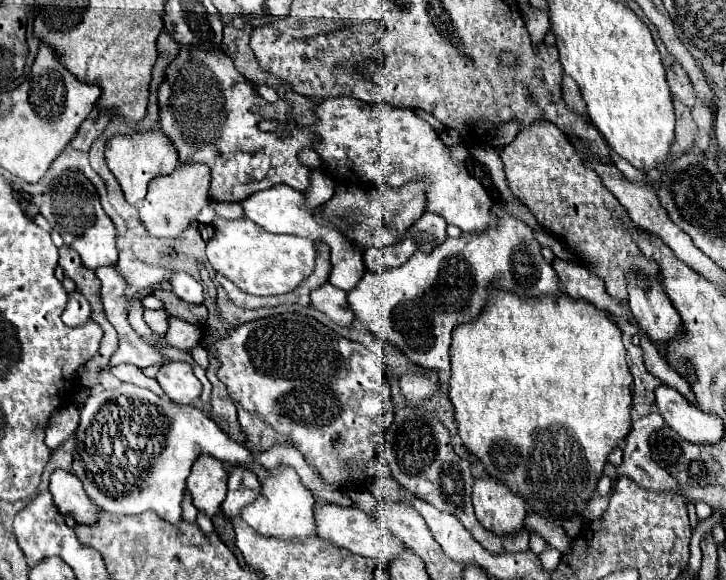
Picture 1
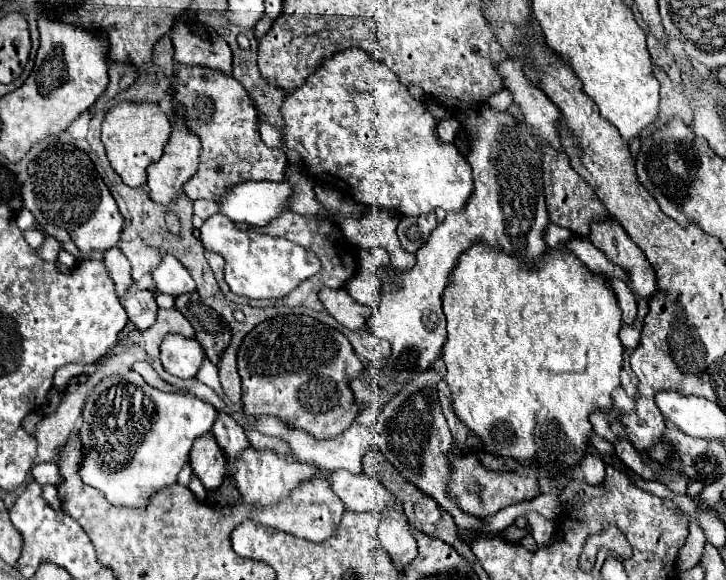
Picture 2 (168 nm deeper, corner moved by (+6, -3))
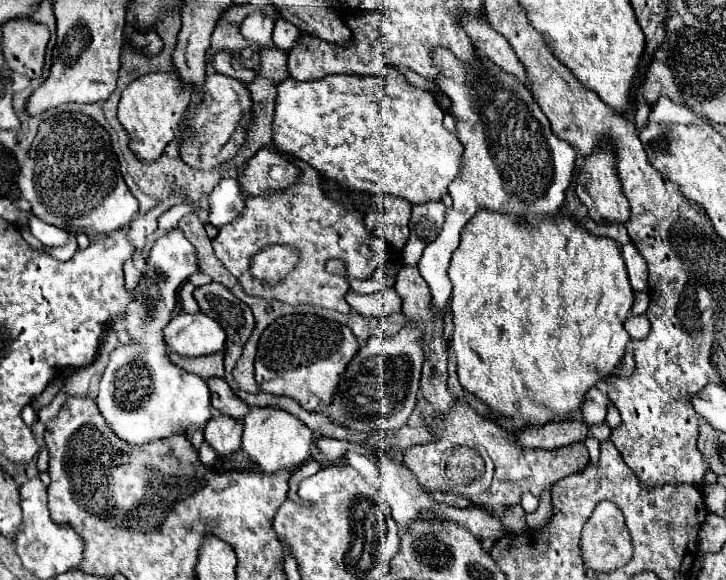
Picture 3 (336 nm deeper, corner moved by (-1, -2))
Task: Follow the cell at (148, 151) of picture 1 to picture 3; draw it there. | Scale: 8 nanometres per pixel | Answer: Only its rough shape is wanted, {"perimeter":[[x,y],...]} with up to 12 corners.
{"perimeter":[[174,70],[122,92],[128,148],[152,164],[180,132],[190,104]]}

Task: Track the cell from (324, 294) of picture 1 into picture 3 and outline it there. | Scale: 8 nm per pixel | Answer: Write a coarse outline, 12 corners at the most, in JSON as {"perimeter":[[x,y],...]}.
{"perimeter":[[394,288],[348,292],[346,302],[364,318],[400,314]]}

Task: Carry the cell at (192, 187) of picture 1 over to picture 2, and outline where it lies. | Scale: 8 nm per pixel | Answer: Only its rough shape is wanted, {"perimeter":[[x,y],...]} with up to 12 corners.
{"perimeter":[[175,85],[171,135],[147,169],[151,199],[167,205],[199,167],[201,141],[187,129]]}

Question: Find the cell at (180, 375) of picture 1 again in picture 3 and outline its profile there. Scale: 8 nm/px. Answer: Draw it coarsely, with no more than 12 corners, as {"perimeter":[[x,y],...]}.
{"perimeter":[[200,312],[172,316],[166,346],[184,358],[216,354],[220,324]]}

